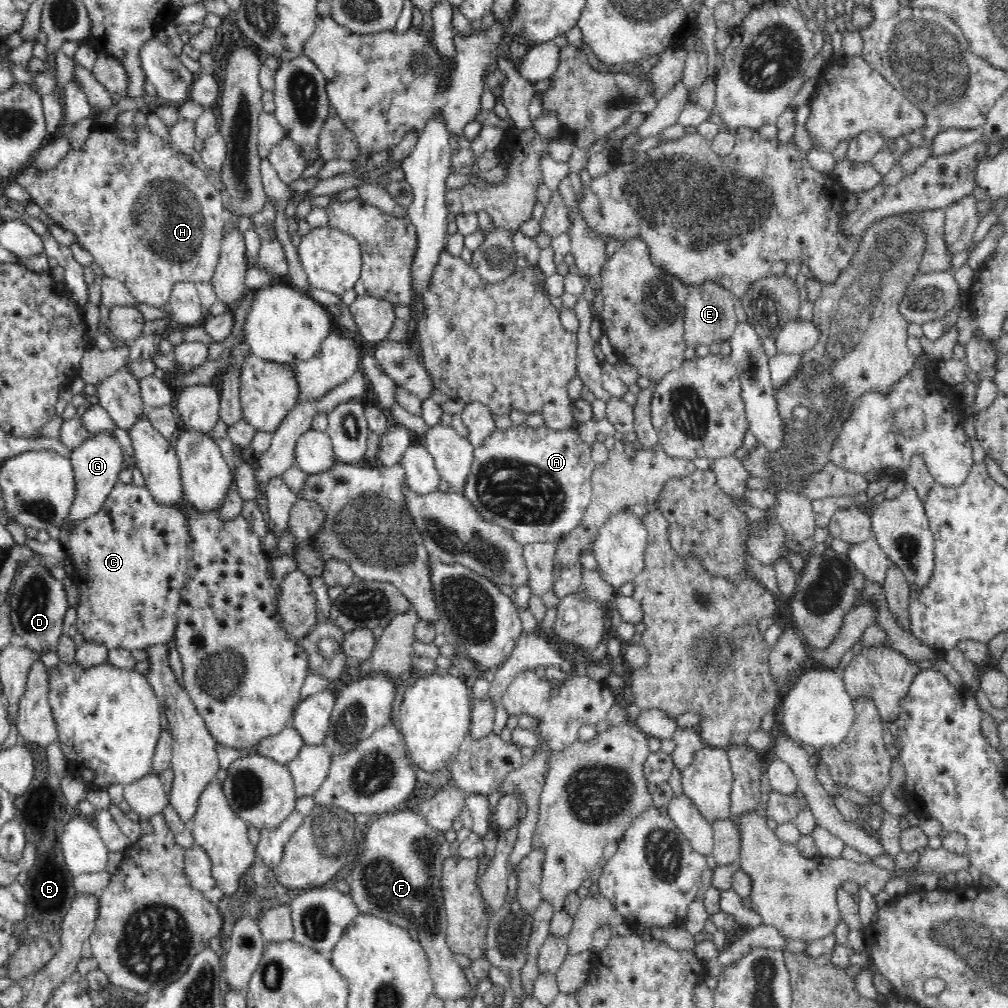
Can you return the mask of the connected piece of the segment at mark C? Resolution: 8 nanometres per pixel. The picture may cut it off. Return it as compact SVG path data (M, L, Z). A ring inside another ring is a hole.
M122 482L116 483L104 506L93 514L91 517L85 518L78 522L78 525L72 526L70 536L68 536L66 544L66 552L71 562L74 562L78 568L78 576L80 576L80 584L84 582L88 586L88 594L80 594L80 606L78 606L78 622L77 628L82 634L86 642L97 642L103 644L108 650L112 648L125 648L126 650L140 650L147 646L159 645L160 643L168 643L173 638L176 625L178 625L178 610L180 602L182 601L182 587L187 580L187 570L191 558L191 535L190 525L187 522L187 515L185 510L180 509L178 505L174 506L172 503L160 503L156 501L154 495L151 494L145 486L137 487L134 483L124 484Z

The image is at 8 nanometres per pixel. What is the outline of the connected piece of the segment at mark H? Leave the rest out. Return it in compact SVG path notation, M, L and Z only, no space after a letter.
M148 128L138 130L136 146L126 144L124 138L120 138L114 132L106 132L106 130L90 132L90 136L85 141L86 144L83 144L84 148L82 150L66 150L64 158L56 166L45 171L38 171L34 165L28 164L26 168L16 174L16 182L30 194L32 202L38 204L42 208L42 212L48 214L55 224L61 226L64 230L72 230L78 236L78 243L92 253L93 260L102 268L105 276L122 282L138 303L162 308L169 301L172 288L176 282L210 282L219 261L221 238L223 237L222 229L226 222L231 222L231 217L224 210L224 201L218 187L210 182L208 176L201 169L192 164L187 155L180 153L174 147L170 148L169 143L164 142Z

